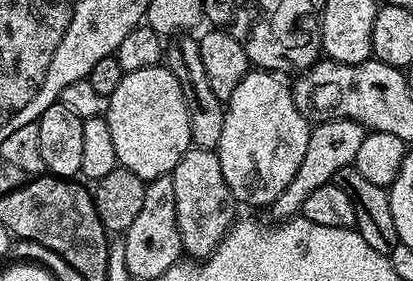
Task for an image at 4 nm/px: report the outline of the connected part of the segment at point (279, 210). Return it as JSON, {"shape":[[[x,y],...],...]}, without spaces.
{"shape":[[[333,119],[332,121],[320,121],[312,128],[309,135],[309,147],[305,151],[305,159],[301,159],[301,167],[297,167],[297,175],[293,175],[293,183],[277,195],[277,199],[269,206],[269,213],[275,219],[290,219],[302,214],[305,199],[317,187],[334,182],[337,171],[354,166],[359,159],[361,143],[365,136],[363,126],[349,119]]]}

